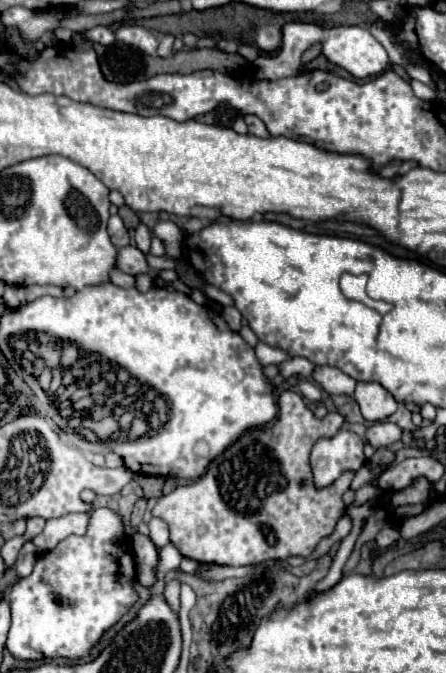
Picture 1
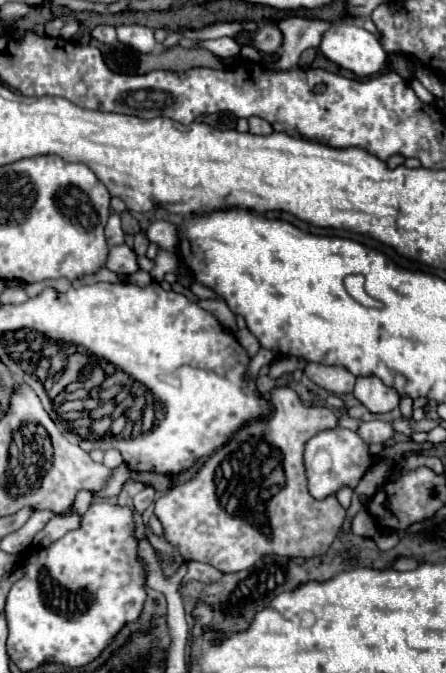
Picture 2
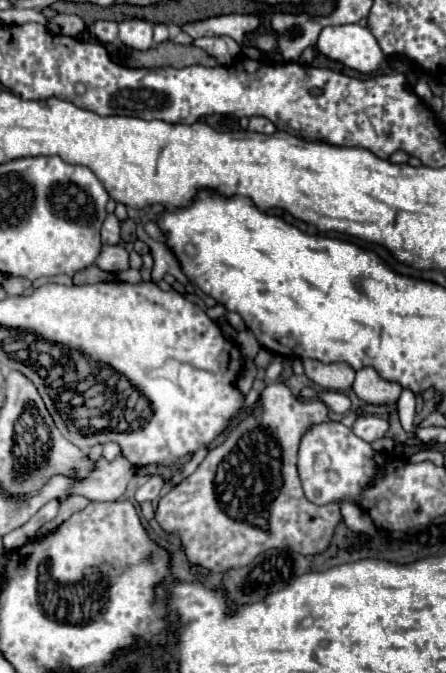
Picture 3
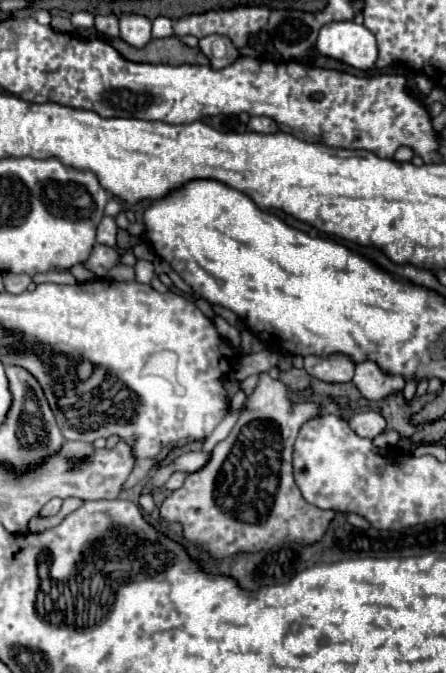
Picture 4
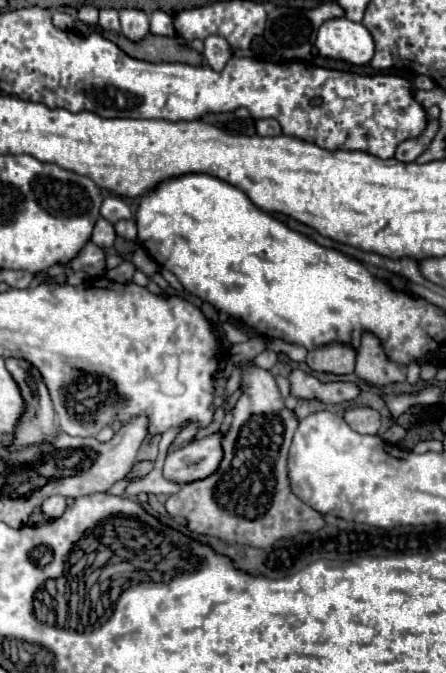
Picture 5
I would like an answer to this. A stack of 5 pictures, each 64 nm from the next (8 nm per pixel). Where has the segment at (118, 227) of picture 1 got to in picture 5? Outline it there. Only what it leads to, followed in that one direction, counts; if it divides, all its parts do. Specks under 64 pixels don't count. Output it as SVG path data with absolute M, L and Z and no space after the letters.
M100 218L94 226L94 232L92 232L92 242L98 244L100 248L104 250L110 250L114 246L114 240L116 240L116 232L114 232L114 226L106 220L106 218Z

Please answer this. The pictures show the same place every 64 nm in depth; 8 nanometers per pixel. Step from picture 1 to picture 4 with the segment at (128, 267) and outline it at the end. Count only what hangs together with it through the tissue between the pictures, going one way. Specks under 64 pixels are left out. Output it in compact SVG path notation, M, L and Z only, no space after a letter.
M96 244L90 258L84 262L84 266L94 272L98 278L104 278L110 268L122 264L120 254L114 248L104 248L104 244Z

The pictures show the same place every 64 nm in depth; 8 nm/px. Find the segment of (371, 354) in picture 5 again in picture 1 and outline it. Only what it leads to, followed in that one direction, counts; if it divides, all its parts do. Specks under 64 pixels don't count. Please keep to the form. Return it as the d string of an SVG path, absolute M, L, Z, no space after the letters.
M358 382L354 400L358 402L362 418L366 422L382 422L398 410L392 394L376 382Z

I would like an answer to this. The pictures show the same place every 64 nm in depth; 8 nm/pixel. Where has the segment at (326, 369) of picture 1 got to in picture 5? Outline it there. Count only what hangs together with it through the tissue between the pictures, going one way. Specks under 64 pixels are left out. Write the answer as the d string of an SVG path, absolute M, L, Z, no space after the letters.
M332 344L326 350L312 350L306 356L306 364L318 374L352 374L356 362L356 352L350 346Z

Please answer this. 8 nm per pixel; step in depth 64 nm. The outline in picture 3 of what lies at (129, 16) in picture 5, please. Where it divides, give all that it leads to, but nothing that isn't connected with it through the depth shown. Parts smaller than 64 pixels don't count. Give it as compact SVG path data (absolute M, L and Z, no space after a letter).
M126 20L120 22L120 40L136 50L148 50L154 46L152 40L152 24L144 20Z

